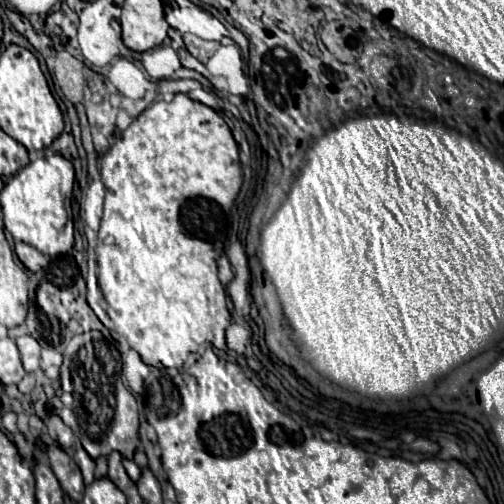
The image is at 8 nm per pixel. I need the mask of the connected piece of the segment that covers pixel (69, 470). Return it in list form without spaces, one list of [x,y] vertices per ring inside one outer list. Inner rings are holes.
[[[49,446],[47,448],[47,458],[49,458],[49,466],[55,472],[63,492],[73,502],[81,502],[85,484],[83,484],[83,478],[81,478],[81,470],[73,462],[73,458],[69,454],[65,454],[59,446]]]

